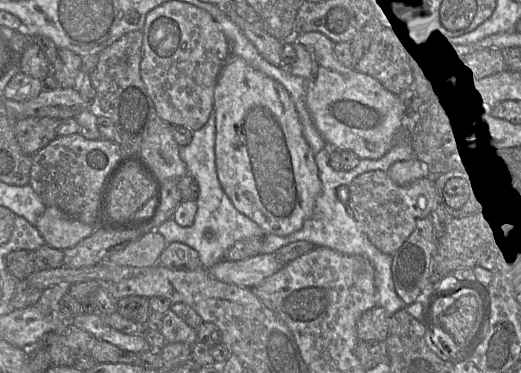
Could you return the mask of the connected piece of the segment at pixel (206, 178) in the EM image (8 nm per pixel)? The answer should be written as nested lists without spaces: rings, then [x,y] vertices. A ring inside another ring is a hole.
[[[213,108],[207,123],[202,128],[193,131],[192,141],[187,146],[180,147],[180,157],[185,162],[188,173],[199,186],[198,209],[194,223],[190,227],[182,227],[171,218],[157,228],[167,244],[180,242],[196,250],[201,265],[206,270],[223,260],[227,251],[236,242],[253,237],[263,238],[266,234],[257,223],[235,208],[231,199],[223,190],[217,175],[215,139],[216,114]]]

